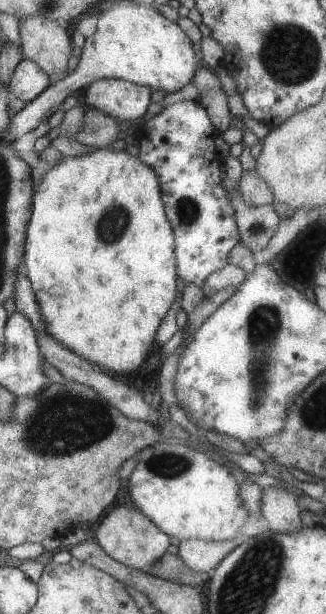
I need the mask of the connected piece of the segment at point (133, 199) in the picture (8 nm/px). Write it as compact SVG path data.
M102 147L101 149L95 149L95 152L91 152L91 154L87 154L87 156L75 156L75 158L65 157L61 160L61 162L57 162L55 166L50 166L49 170L47 170L44 175L38 175L38 182L35 185L31 212L31 218L29 219L29 224L25 234L23 266L25 266L27 278L29 278L32 284L32 289L37 297L37 302L39 302L39 310L41 310L41 316L43 316L46 332L65 348L68 348L71 352L78 354L81 358L84 358L91 364L95 363L100 368L105 368L105 370L109 370L109 372L117 372L117 374L119 374L119 372L133 372L135 368L139 368L139 366L141 366L143 358L147 358L148 354L152 352L152 349L157 348L155 334L157 334L159 324L161 324L161 321L165 318L167 312L169 312L171 307L175 304L175 290L177 290L173 229L171 228L169 218L165 216L165 206L163 206L163 202L161 202L161 190L159 190L159 179L155 176L155 172L153 172L151 166L143 164L143 162L139 160L139 157L137 158L137 156L130 156L125 150L115 152L115 150L109 150L107 147Z

